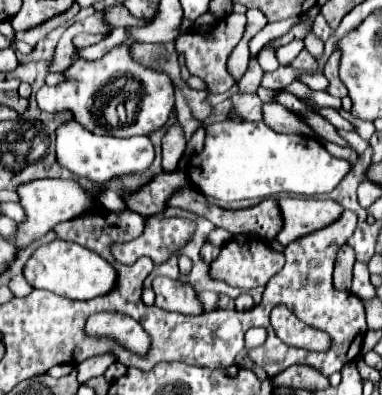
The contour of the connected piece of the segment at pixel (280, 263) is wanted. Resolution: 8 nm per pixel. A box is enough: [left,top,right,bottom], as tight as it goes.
[208,239,284,289]

